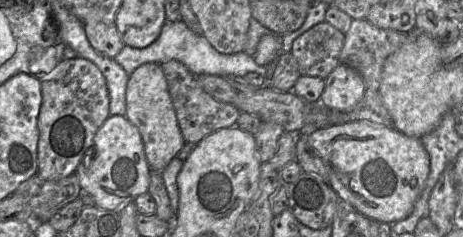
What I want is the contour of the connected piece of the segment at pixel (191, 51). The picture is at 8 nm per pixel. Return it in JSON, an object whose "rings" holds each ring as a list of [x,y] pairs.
{"rings":[[[251,17],[244,51],[225,54],[217,51],[203,34],[193,32],[183,20],[175,22],[167,20],[162,27],[159,37],[149,46],[135,48],[125,45],[113,59],[123,67],[128,75],[144,63],[155,62],[161,65],[170,60],[177,60],[183,63],[195,76],[210,74],[218,76],[239,75],[244,77],[249,72],[256,72],[267,79],[265,86],[269,86],[268,80],[272,76],[277,60],[273,60],[266,66],[261,66],[255,62],[253,55],[257,50],[260,38],[271,33],[273,32],[270,29],[262,25],[257,19]]]}

